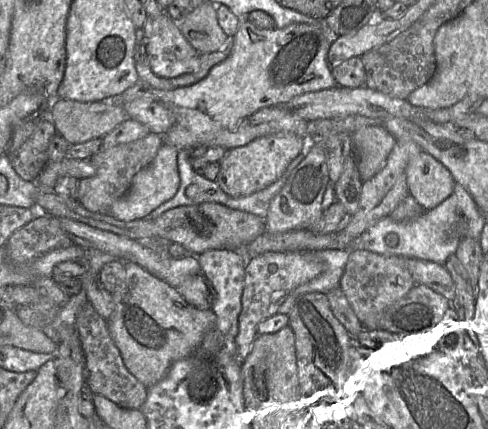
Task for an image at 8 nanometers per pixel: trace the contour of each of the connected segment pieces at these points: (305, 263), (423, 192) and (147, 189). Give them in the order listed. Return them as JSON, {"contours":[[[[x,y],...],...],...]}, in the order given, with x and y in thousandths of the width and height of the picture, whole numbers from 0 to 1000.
{"contours":[[[[576,587],[547,590],[537,599],[506,608],[502,669],[498,678],[494,751],[484,786],[486,832],[498,851],[516,818],[531,781],[531,760],[541,748],[574,730],[588,695],[615,669],[648,650],[664,632],[658,606],[648,604],[641,587]]],[[[873,352],[840,368],[832,410],[838,452],[873,492],[914,466],[934,431],[922,399]]],[[[334,333],[314,378],[273,413],[262,448],[230,476],[223,487],[225,501],[248,515],[297,510],[320,485],[355,462],[369,431],[365,354],[361,343]]]]}

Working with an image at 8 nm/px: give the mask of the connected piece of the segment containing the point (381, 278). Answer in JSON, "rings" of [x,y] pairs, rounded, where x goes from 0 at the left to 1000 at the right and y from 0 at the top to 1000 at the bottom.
{"rings":[[[748,583],[721,585],[695,669],[742,758],[756,772],[787,769],[809,727],[809,709],[852,664],[834,620],[834,601],[785,597]]]}

